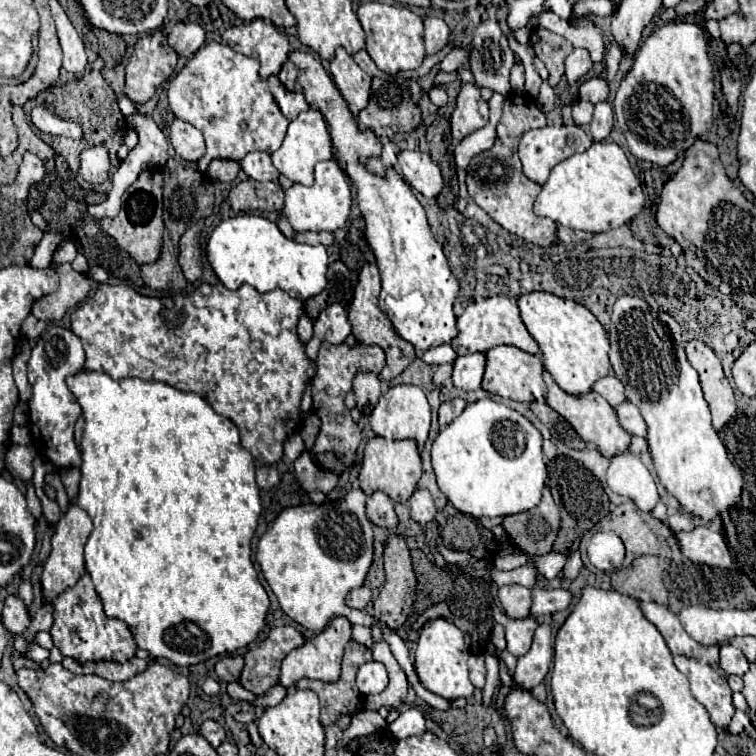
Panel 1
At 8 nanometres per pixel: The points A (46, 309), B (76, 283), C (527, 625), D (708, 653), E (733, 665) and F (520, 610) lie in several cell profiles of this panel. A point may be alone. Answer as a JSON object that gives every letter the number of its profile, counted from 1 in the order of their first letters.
{"A":1,"B":1,"C":2,"D":3,"E":4,"F":5}

